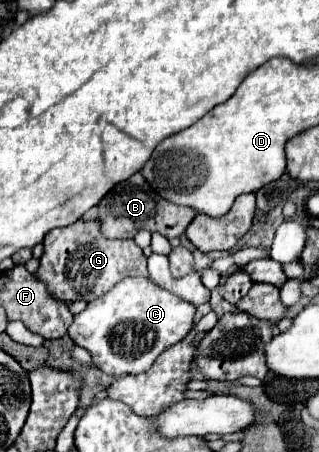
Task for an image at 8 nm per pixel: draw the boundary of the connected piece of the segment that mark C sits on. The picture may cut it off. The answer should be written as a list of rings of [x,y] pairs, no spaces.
[[[126,277],[106,295],[88,303],[68,329],[72,341],[90,351],[94,365],[108,375],[142,373],[150,369],[162,349],[182,341],[194,327],[196,307],[182,297],[160,289],[146,277]]]

